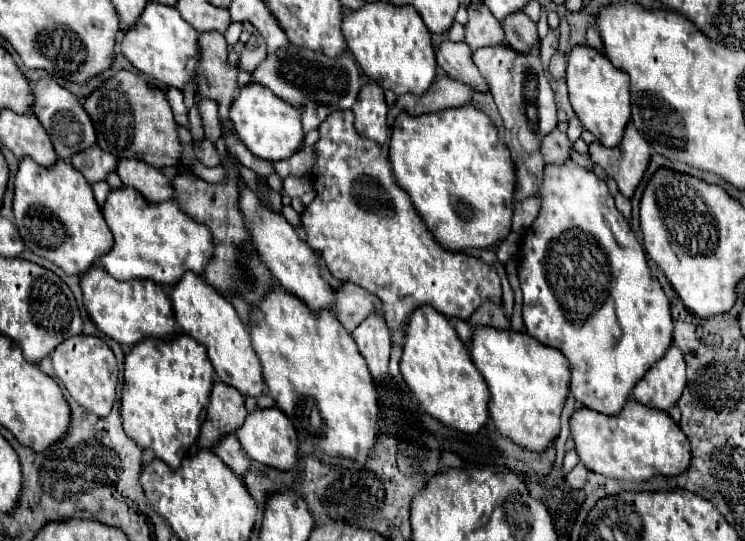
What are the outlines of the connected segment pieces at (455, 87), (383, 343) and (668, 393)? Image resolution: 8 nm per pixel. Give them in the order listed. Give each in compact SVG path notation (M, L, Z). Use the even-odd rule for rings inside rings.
M452 77L436 79L432 87L418 99L416 95L402 95L396 97L394 107L388 113L388 127L396 119L396 115L404 109L410 115L424 115L424 113L434 113L442 111L448 107L460 107L460 105L472 105L472 95L474 89L470 85L464 85Z
M372 313L366 321L362 321L352 333L362 357L368 361L370 373L374 379L384 379L388 375L388 359L390 359L390 329L386 321Z
M672 345L668 349L668 355L664 355L634 387L632 397L646 407L668 411L678 403L684 387L686 363L680 349Z

